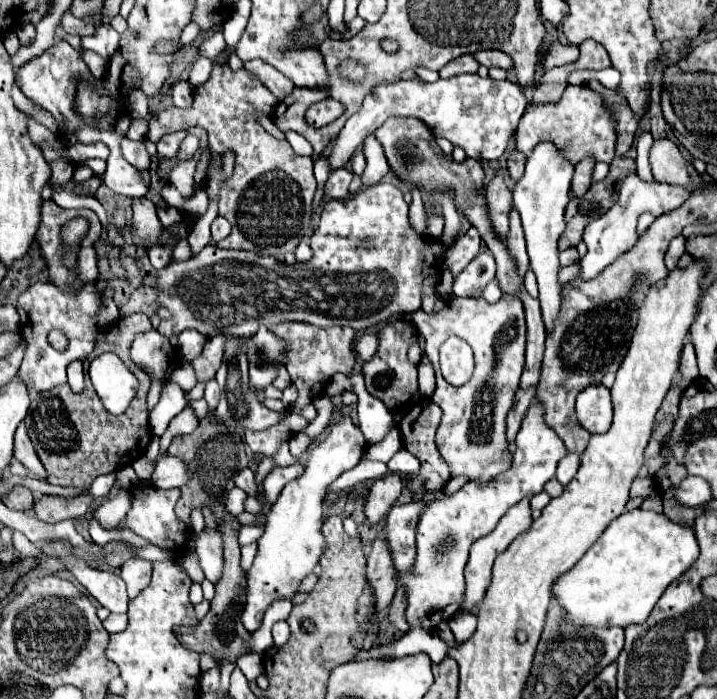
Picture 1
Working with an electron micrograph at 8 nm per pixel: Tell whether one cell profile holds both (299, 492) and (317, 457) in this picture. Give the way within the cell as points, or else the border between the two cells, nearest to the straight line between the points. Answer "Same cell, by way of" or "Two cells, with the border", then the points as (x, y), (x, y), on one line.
Same cell, by way of (315, 476)

